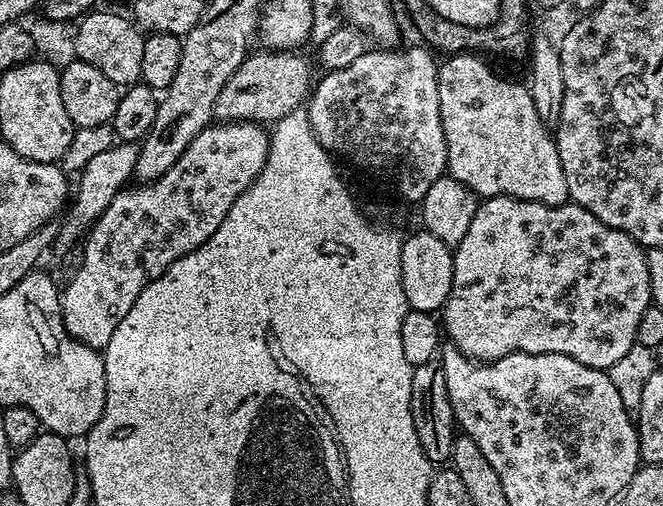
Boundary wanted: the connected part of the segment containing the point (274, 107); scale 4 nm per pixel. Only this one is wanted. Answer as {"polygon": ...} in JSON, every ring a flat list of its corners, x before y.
{"polygon":[[296,50,253,51,230,74,230,82,222,86,222,94,214,101,214,117,220,122,251,122,261,126,281,120,297,111,309,99,314,87,314,75,308,60]]}

